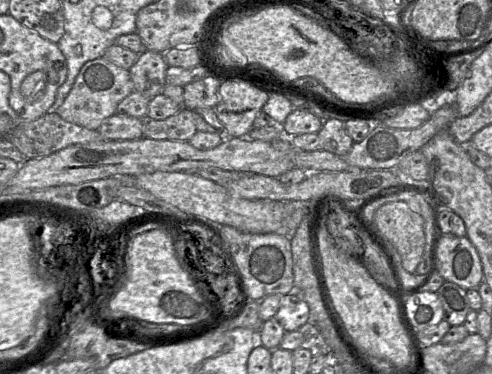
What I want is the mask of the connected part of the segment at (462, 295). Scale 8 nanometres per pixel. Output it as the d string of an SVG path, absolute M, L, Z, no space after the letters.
M445 281L437 291L443 306L443 319L451 326L462 325L471 310L466 291L449 281Z

